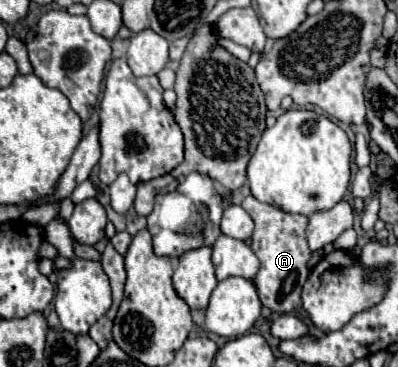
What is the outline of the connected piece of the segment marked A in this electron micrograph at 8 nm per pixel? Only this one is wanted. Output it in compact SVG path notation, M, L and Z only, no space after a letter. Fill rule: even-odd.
M246 197L242 201L242 209L254 219L254 235L252 235L252 251L260 259L260 271L254 277L254 285L258 289L260 301L264 307L276 313L290 313L300 307L300 289L308 279L308 257L310 249L306 243L306 223L308 217L286 213L268 203L260 203L254 197Z

